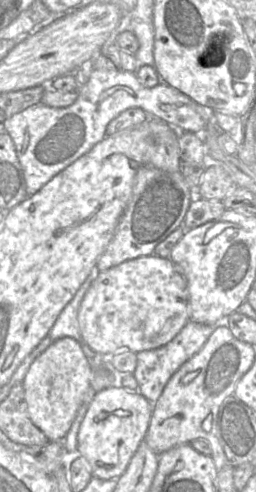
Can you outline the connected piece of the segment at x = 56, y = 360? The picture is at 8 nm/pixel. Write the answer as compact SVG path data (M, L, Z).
M71 337L54 341L30 366L22 381L29 417L50 442L66 437L91 387L92 374L82 343Z

